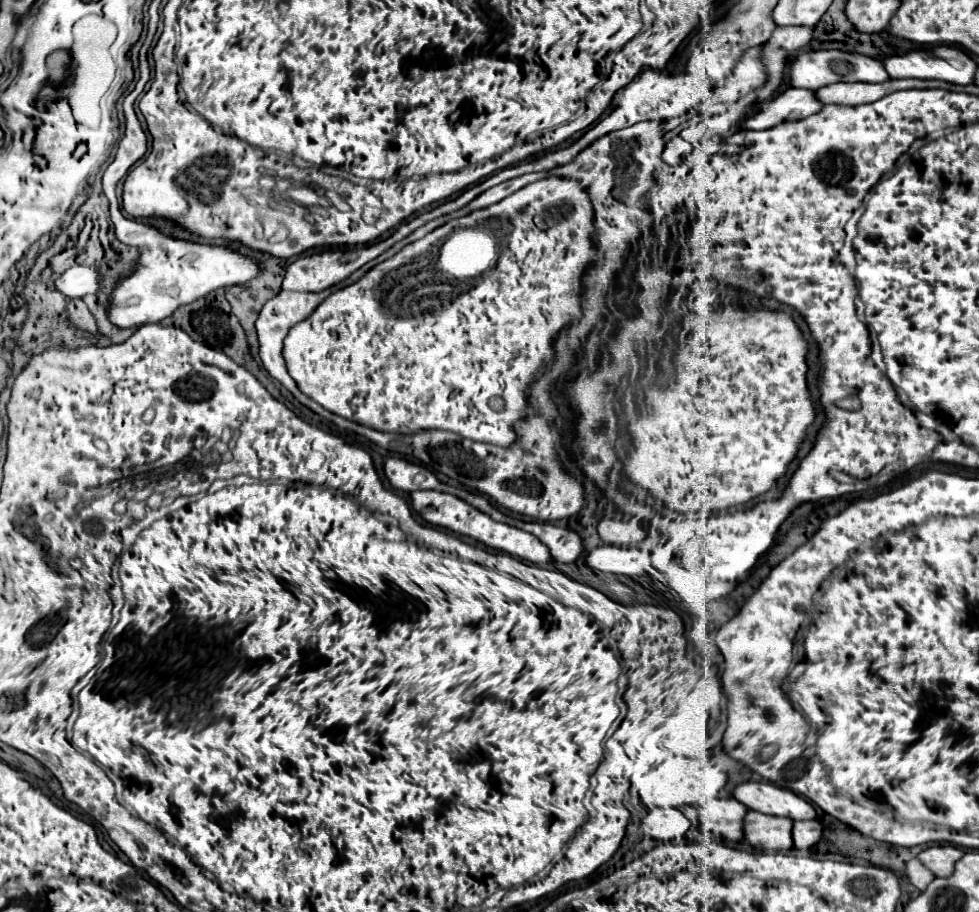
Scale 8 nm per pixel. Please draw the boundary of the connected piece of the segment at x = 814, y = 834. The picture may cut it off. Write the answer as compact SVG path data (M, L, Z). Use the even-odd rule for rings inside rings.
M812 819L812 821L796 821L792 827L792 841L796 849L810 849L816 845L822 837L822 825Z

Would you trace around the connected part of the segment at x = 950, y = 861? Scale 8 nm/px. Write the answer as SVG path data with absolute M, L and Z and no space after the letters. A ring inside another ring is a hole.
M932 845L918 855L920 863L926 869L930 869L936 877L952 875L952 869L960 857L962 857L962 851L952 845Z

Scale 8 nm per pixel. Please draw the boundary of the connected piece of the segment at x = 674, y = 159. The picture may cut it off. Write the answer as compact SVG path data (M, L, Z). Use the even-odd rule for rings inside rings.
M674 137L674 139L670 139L670 141L666 143L666 147L664 147L664 151L660 153L660 157L662 157L662 161L668 163L668 165L678 165L678 163L682 163L682 159L684 159L690 151L692 151L692 145L690 145L690 143L686 143L686 141L680 139L680 137Z

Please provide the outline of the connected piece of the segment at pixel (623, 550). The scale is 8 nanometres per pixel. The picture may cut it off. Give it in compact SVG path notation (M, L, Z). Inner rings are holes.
M600 545L584 553L582 561L598 571L614 573L614 575L648 575L654 567L650 555L634 549L634 547L616 547L616 545Z

